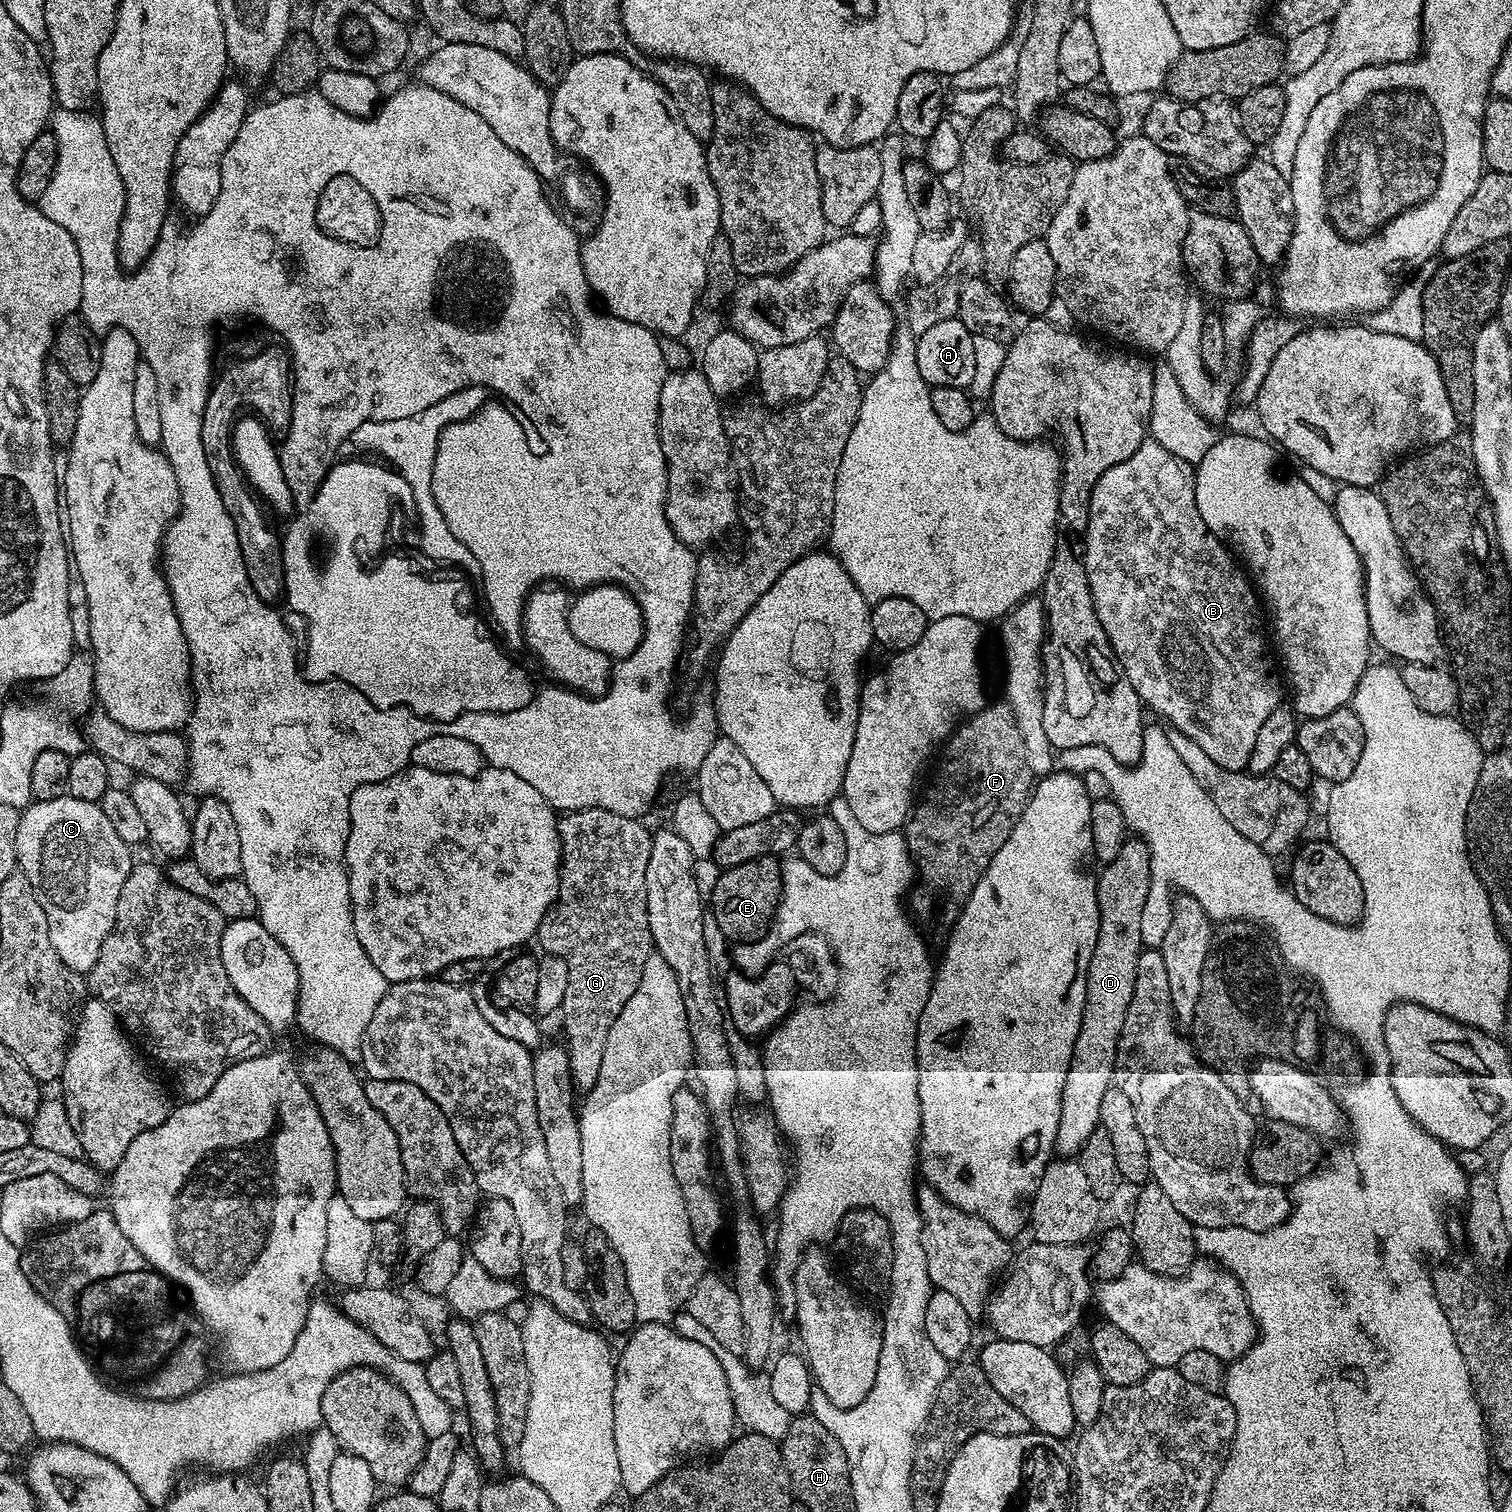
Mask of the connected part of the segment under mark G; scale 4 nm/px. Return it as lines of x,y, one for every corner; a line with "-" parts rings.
583,808
561,815
558,820
562,853
560,889
555,904
542,918
535,939
540,940
547,955
562,958
566,970
570,970
570,986
566,986
566,998
560,1012
564,1016
564,1036
568,1039
566,1051
572,1082
580,1090
590,1089
598,1082
606,1034
614,1018
622,1014
622,1006
630,1002
630,994
638,990
646,958
654,955
646,894
646,866
650,863
653,833
648,832
644,822
601,808

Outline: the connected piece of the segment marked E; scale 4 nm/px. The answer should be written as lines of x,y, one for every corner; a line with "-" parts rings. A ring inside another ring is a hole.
775,856
754,858
719,873
712,888
710,914
718,922
722,934
729,942
750,944
761,940
768,933
768,927
776,916
782,890
782,864

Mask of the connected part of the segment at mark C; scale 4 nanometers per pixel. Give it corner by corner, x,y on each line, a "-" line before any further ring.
67,795
50,802
37,800
21,811
16,863
19,871
30,878
30,886
34,886
38,902
42,902
42,910
46,910
50,942
54,942
58,958
62,958
70,970
87,974
94,962
98,962
98,950
102,950
102,942
114,926
118,894
122,894
122,886
134,863
132,852
130,845
118,838
114,825
106,819
106,814
102,814
97,802
82,802

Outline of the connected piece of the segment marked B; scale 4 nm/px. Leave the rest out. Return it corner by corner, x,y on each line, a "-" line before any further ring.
1146,438
1142,446
1138,446
1138,450
1130,454
1130,458
1118,462
1118,466
1110,466
1110,470
1106,470
1102,478
1098,478
1090,494
1088,530
1084,534
1083,542
1086,578
1090,582
1090,594
1094,598
1098,622
1102,622
1102,630
1106,630
1108,645
1114,650
1126,678
1130,678
1130,686
1134,686
1134,690
1139,694
1141,705
1148,707
1149,704
1158,715
1169,720
1167,723
1171,727
1177,728
1186,738
1198,742
1206,758
1214,758
1218,766
1235,772
1247,769
1248,759
1254,750
1254,742
1258,738
1262,722
1270,718
1273,710
1281,707
1280,684
1272,673
1272,660
1268,657
1268,648
1264,645
1264,632
1260,629
1262,608
1258,603
1258,593
1245,569
1237,563
1224,541
1209,532
1206,522
1202,522
1202,514
1198,514
1195,467
1170,454
1170,450
1166,450
1166,446
1162,446
1158,441

